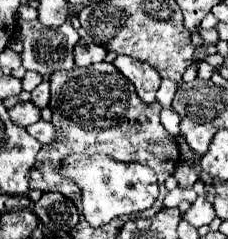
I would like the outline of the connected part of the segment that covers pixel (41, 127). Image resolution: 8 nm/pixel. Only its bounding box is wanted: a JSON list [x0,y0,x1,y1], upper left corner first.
[27,121,55,145]

